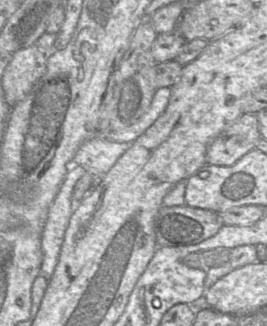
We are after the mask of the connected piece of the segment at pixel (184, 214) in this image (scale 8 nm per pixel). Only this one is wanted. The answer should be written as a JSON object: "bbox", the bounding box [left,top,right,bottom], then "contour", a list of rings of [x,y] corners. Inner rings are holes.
{"bbox":[155,206,223,247],"contour":[[[161,206],[155,222],[158,247],[184,247],[199,244],[214,236],[223,222],[213,211],[181,206]]]}

